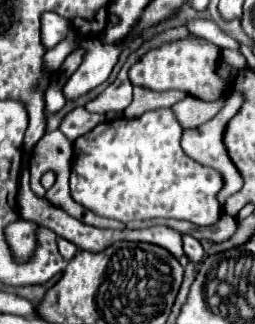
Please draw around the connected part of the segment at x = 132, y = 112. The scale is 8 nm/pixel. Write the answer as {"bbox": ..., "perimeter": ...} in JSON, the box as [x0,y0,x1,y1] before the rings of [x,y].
{"bbox":[124,88,186,118],"perimeter":[[[134,88],[134,100],[132,104],[126,108],[124,116],[126,118],[136,118],[148,110],[158,110],[158,108],[166,108],[166,106],[174,106],[176,102],[180,102],[186,94],[180,90],[166,90],[166,92],[156,92],[156,90],[148,90],[148,88]]]}

